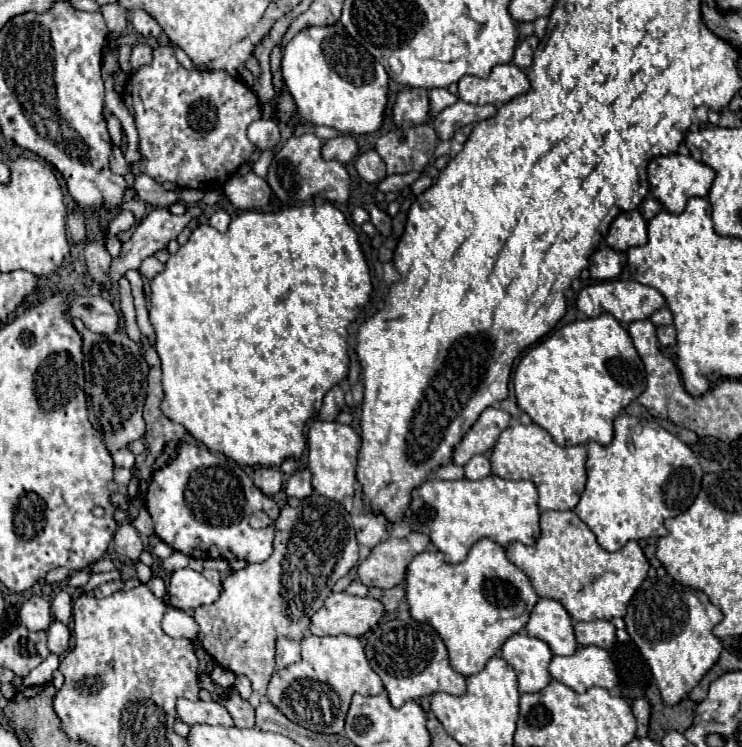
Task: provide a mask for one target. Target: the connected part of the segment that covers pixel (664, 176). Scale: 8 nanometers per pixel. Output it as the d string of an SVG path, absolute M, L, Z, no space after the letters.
M668 154L668 156L658 156L658 158L654 158L650 162L650 166L648 166L648 180L650 180L650 188L652 188L654 198L668 212L680 214L686 208L688 198L692 198L692 196L706 198L708 196L708 190L710 190L712 180L714 180L714 172L706 164L700 164L700 162L692 160L692 156Z

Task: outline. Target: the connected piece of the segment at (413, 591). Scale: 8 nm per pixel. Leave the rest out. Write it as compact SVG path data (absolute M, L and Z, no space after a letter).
M482 538L470 548L466 560L460 564L444 562L440 552L420 552L406 570L406 602L414 620L428 620L440 634L448 648L450 666L462 676L472 676L486 666L486 662L500 650L506 638L518 634L526 626L538 596L530 578L506 558L504 548L490 538Z

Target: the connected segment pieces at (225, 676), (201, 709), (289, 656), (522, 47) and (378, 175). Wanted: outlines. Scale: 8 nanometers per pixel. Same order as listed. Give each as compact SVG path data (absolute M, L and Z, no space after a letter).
M216 666L216 668L210 672L210 678L212 678L216 684L224 686L224 688L228 688L228 686L234 684L234 674L228 672L228 670L224 670L224 668L220 668L220 666Z
M180 698L176 712L188 726L192 726L192 724L220 724L220 726L226 726L226 728L234 726L228 710L216 700L210 700L210 702L194 700L192 702L192 700Z
M280 636L276 640L276 668L284 668L288 664L294 664L300 660L300 642Z
M536 36L524 38L524 40L518 44L518 48L516 48L516 54L514 54L512 64L516 64L516 66L518 66L518 68L522 68L522 70L530 68L530 64L532 64L532 56L534 56L536 46L538 46Z
M368 150L364 154L358 156L356 160L356 172L364 182L380 182L386 178L386 164L382 162L382 158L378 156L376 150Z

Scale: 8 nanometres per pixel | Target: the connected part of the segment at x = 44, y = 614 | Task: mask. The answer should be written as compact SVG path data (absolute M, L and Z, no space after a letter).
M32 596L24 602L24 606L20 608L20 620L22 624L32 630L48 630L48 626L52 624L52 612L50 612L50 602L44 596Z

